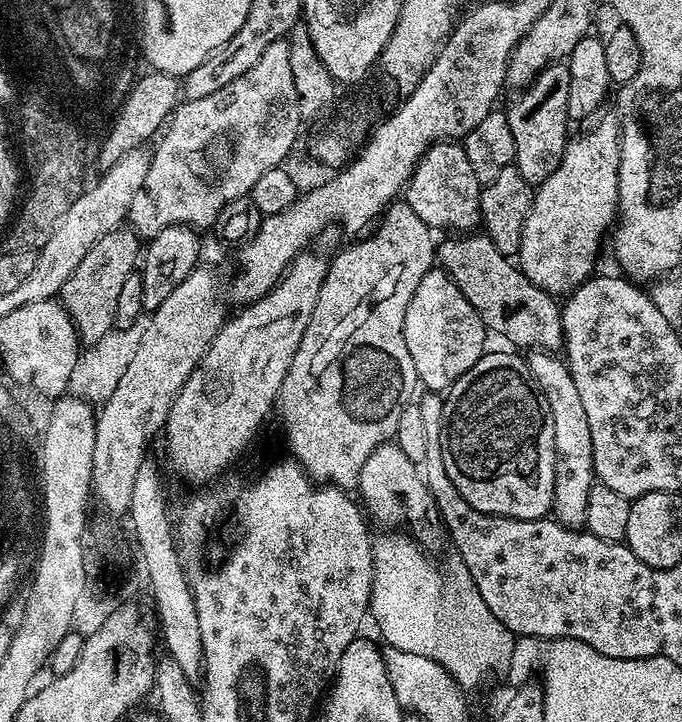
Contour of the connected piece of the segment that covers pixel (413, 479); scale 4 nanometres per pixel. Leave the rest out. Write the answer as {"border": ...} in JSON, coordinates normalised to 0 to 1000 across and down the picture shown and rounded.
{"border":[[[581,614],[556,615],[548,629],[537,634],[537,643],[528,652],[526,681],[529,687],[526,691],[547,722],[551,719],[569,726],[563,729],[575,731],[598,724],[604,730],[603,741],[622,756],[629,756],[628,753],[636,752],[644,742],[648,742],[647,727],[633,726],[633,719],[638,722],[642,711],[633,681],[628,676],[617,650],[601,634],[595,634],[595,629],[589,629],[589,623]]]}

